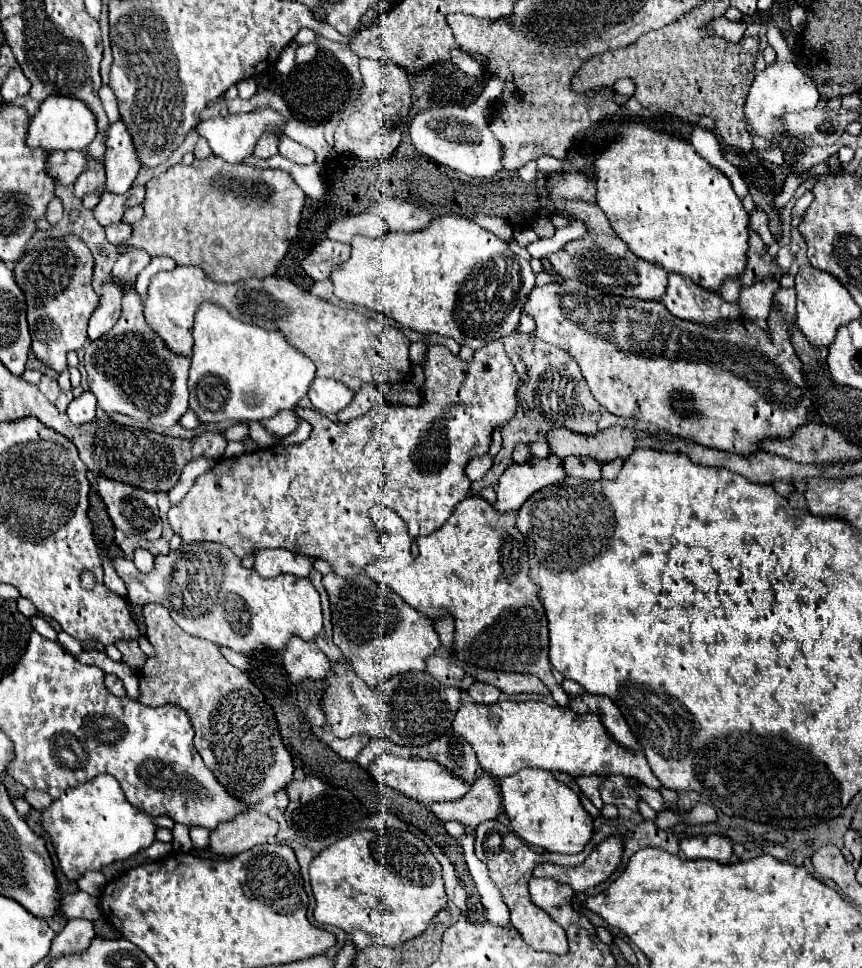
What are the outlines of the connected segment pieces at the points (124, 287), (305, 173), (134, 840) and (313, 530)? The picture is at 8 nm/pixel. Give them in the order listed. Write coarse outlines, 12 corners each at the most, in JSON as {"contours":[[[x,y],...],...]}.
{"contours":[[[120,254],[116,326],[86,348],[98,406],[154,428],[188,410],[188,356],[144,320],[136,276]],[[280,154],[246,164],[288,172],[308,196],[324,196],[324,172]],[[100,774],[42,812],[68,880],[148,848],[152,816]],[[502,340],[428,348],[424,402],[222,458],[168,520],[350,578],[468,496],[516,412]]]}

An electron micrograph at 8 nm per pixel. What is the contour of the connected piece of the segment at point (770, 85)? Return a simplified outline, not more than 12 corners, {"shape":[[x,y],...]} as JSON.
{"shape":[[790,58],[758,72],[746,116],[760,134],[816,106],[816,84]]}

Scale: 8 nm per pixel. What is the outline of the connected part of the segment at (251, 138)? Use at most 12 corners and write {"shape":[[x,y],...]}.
{"shape":[[260,108],[202,120],[198,134],[212,152],[240,164],[268,128],[286,120]]}

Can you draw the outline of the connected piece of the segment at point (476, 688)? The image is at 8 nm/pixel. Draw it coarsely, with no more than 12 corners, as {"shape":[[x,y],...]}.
{"shape":[[476,682],[468,688],[472,700],[478,704],[498,702],[496,686]]}

